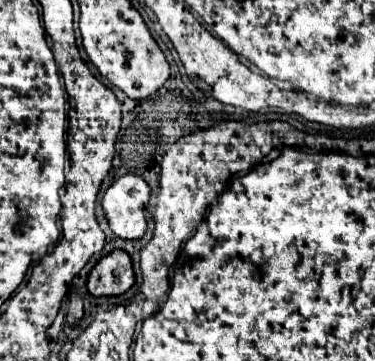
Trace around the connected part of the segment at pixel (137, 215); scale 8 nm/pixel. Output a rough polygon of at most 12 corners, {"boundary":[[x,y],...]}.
{"boundary":[[135,173],[103,195],[111,231],[141,239],[151,187]]}

